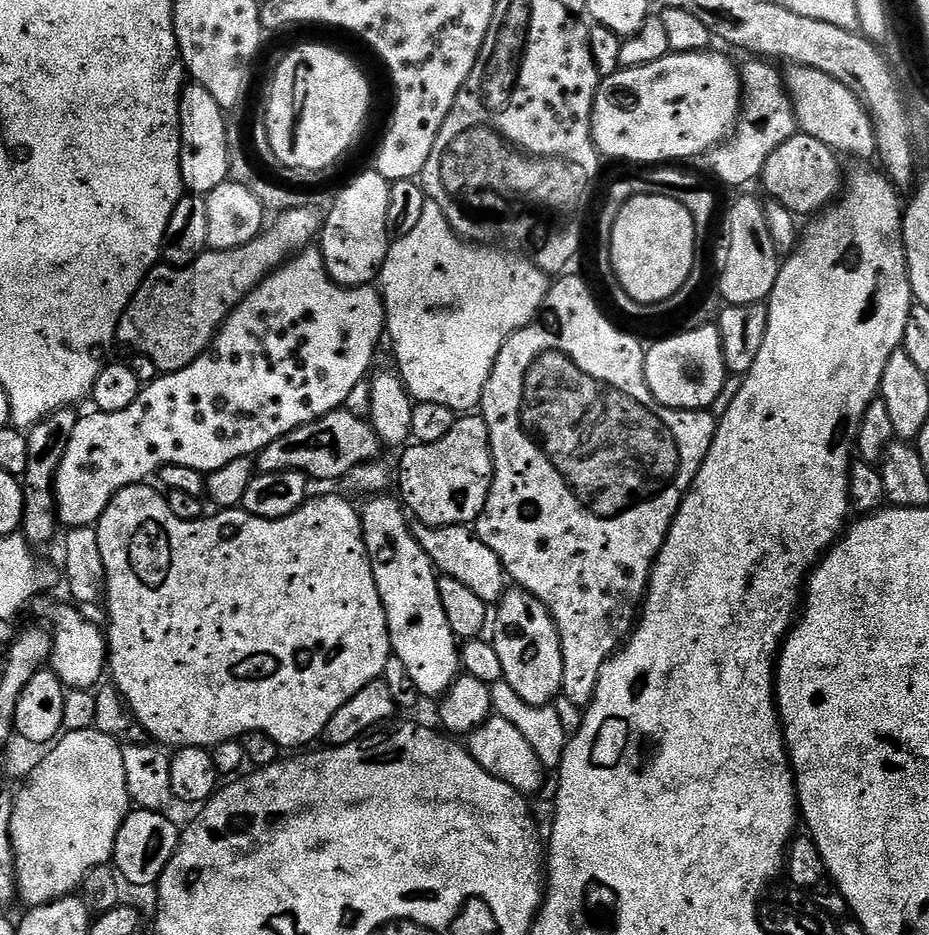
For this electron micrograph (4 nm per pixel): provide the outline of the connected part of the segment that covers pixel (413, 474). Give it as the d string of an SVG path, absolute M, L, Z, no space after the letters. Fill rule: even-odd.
M461 415L446 438L429 444L413 443L405 447L399 456L399 495L411 515L420 519L421 525L429 528L475 525L486 506L492 485L492 447L483 416Z

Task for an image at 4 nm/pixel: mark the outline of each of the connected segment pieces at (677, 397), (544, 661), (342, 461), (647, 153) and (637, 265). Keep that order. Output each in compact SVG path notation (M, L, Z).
M715 323L668 336L649 347L644 353L644 373L646 382L658 402L668 408L685 410L711 409L714 398L722 394L730 375L726 358L722 352L722 338Z
M509 587L495 609L494 628L495 624L494 643L502 662L503 681L509 683L518 697L531 706L551 705L561 695L562 650L556 623L546 606L523 588Z
M337 410L270 442L255 457L256 467L264 474L303 472L313 481L343 481L359 464L375 461L382 452L380 438L363 415Z
M717 50L707 52L672 52L663 56L658 62L650 62L646 66L637 68L620 68L610 77L601 79L600 89L596 92L596 101L592 111L592 137L596 143L596 149L601 157L612 160L633 160L636 164L660 164L663 160L688 160L691 156L700 156L711 153L712 149L723 144L736 131L736 125L740 118L742 107L742 85L740 83L739 67L736 67Z
M663 194L644 195L633 196L616 214L612 227L612 272L615 283L621 284L630 298L659 306L688 281L697 267L698 241L694 218L686 206Z

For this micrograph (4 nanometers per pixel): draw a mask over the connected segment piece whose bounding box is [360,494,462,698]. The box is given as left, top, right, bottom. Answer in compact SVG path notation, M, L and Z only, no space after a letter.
M373 495L363 501L360 522L364 525L366 550L384 603L393 657L400 659L422 695L440 698L462 672L458 638L450 630L446 610L442 610L440 580L432 560L417 542L413 529L408 529L405 505L390 495Z

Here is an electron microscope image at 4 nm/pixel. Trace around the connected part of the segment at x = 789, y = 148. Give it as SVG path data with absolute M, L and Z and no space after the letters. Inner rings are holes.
M797 134L786 138L786 142L766 158L760 180L771 199L789 208L797 217L811 217L825 211L841 195L842 176L840 180L840 164L836 160L839 160L837 153L818 142L818 138Z

